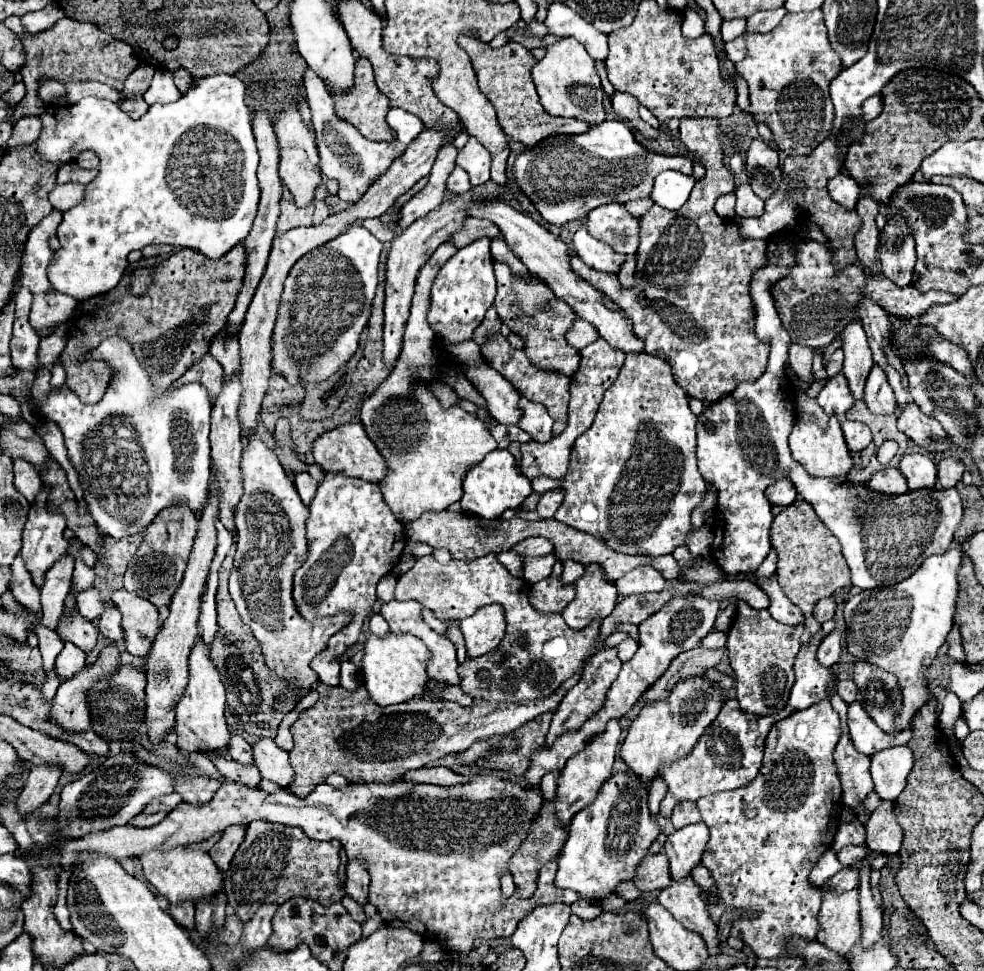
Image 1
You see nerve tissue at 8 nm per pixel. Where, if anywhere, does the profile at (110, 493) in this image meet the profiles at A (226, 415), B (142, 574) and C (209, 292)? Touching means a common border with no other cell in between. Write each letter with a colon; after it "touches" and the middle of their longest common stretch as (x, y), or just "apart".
A: touches (210, 441)
B: touches (173, 506)
C: touches (112, 371)

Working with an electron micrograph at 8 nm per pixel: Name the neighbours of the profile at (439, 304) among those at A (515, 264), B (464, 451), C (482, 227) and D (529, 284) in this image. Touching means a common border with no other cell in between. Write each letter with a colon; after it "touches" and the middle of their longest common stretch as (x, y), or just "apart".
A: touches (490, 251)
B: touches (429, 298)
C: touches (475, 241)
D: touches (494, 282)

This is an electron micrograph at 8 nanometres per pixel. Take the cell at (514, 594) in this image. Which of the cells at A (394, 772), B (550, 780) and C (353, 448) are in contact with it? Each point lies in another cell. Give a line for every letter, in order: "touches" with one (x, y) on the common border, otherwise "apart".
A: touches (528, 699)
B: apart
C: apart

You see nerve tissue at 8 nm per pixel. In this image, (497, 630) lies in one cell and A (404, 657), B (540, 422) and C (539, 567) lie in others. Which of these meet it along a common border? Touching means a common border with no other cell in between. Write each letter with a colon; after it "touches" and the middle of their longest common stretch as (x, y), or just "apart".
A: apart
B: apart
C: apart

